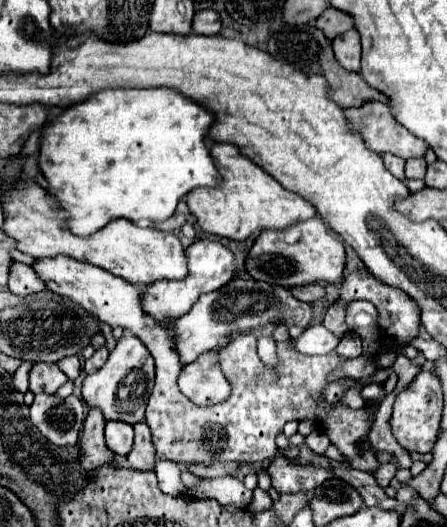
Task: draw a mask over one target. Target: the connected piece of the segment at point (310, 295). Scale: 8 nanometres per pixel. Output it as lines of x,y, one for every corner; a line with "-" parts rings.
320,284
298,286
298,288
292,288
292,294
302,302
316,302
316,300
324,298
324,286
320,286

